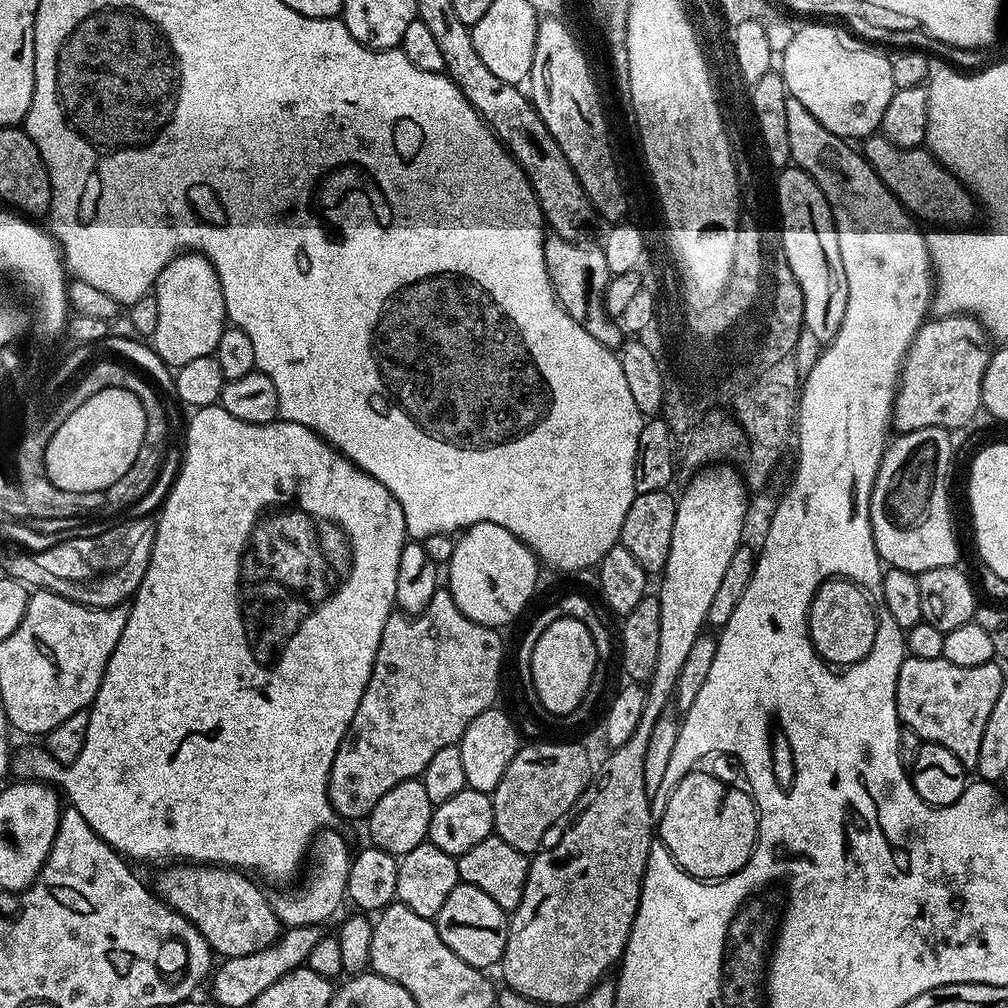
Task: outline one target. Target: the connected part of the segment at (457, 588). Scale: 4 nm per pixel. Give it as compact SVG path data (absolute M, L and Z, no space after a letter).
M478 522L459 533L454 554L446 565L446 590L454 598L458 610L487 628L503 629L503 624L516 620L536 592L536 579L542 565L535 552L494 522Z

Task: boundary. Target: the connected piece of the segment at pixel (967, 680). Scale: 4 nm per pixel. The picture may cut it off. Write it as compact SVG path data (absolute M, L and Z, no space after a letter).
M909 655L902 662L902 670L898 670L896 687L896 713L900 716L901 725L912 727L921 741L946 746L946 750L957 756L965 768L975 769L978 746L982 746L982 730L986 730L986 718L990 718L990 710L994 710L994 702L998 702L998 694L1006 682L999 666L996 662L982 666L954 666L954 662L943 658L935 660Z

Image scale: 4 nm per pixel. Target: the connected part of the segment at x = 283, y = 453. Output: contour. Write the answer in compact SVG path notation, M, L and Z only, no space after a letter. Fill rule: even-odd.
M219 406L211 408L198 408L191 413L192 421L188 424L188 445L184 448L184 465L180 468L180 473L176 476L176 481L172 484L172 489L168 492L168 497L164 500L164 509L161 510L160 516L156 520L156 537L154 538L155 550L150 554L150 562L146 566L146 574L142 578L142 582L138 586L136 595L130 601L128 608L128 617L126 618L126 630L122 630L122 638L118 638L118 646L114 650L114 654L110 654L110 662L104 671L104 677L100 683L100 691L96 697L92 699L90 705L90 715L88 725L86 726L86 742L82 742L82 754L78 754L78 758L74 758L74 762L67 765L64 776L64 792L68 795L67 803L78 810L82 817L90 824L96 835L104 840L113 848L115 852L127 858L129 861L135 860L172 860L176 862L195 862L200 866L223 866L225 868L235 868L243 870L248 874L255 874L257 877L265 876L268 880L288 880L300 868L300 863L304 860L304 855L309 855L310 849L313 847L314 841L321 832L329 827L328 824L334 820L332 811L332 803L328 797L328 779L330 778L330 770L334 766L334 754L338 754L338 746L342 742L344 735L348 733L350 722L354 718L354 714L358 710L358 702L362 702L362 694L368 685L368 679L372 673L374 666L374 658L376 651L380 645L382 638L382 630L386 626L386 622L394 615L396 608L396 598L334 598L334 596L324 596L324 574L332 572L332 560L330 556L396 556L402 558L402 550L405 544L348 544L352 542L352 528L360 522L406 522L403 514L354 514L354 508L358 506L360 500L372 502L372 484L376 480L370 477L370 492L362 498L358 496L358 500L352 506L344 504L344 494L340 494L340 482L346 480L350 474L354 476L354 472L359 470L357 464L353 464L351 460L344 457L341 452L337 452L332 445L326 443L313 428L302 426L298 422L290 422L277 418L272 424L251 424L250 422L242 422L238 418L234 418L234 414L226 414L226 410ZM364 518L401 518L401 520L364 520ZM108 816L116 823L116 828L108 828Z

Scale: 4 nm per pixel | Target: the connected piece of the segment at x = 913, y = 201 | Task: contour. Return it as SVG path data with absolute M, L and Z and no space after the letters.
M873 134L863 141L862 155L878 178L892 191L913 217L933 220L936 226L968 226L978 209L971 191L954 173L949 172L927 147L899 148L882 134Z

